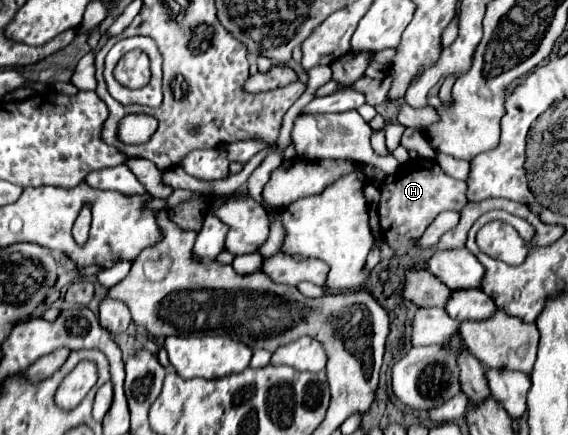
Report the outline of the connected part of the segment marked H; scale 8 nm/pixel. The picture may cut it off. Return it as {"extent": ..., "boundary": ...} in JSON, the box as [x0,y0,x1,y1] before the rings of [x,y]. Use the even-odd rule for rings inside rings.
{"extent":[378,160,466,252],"boundary":[[[408,160],[406,164],[398,166],[398,170],[390,176],[386,176],[380,182],[382,200],[378,204],[378,216],[382,226],[382,236],[396,252],[406,252],[412,248],[410,240],[424,234],[424,230],[430,226],[430,222],[446,210],[460,212],[466,200],[466,182],[450,178],[442,172],[438,162],[434,160]]]}

